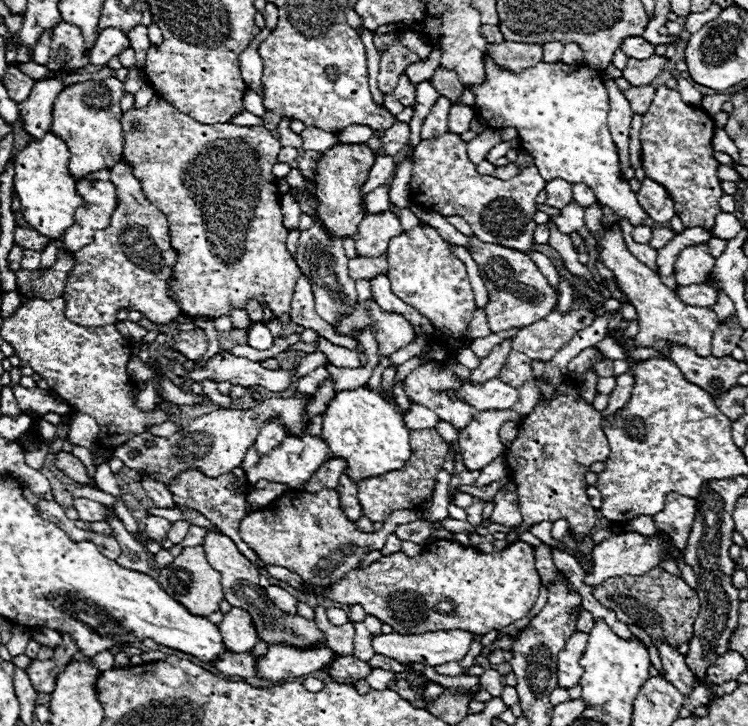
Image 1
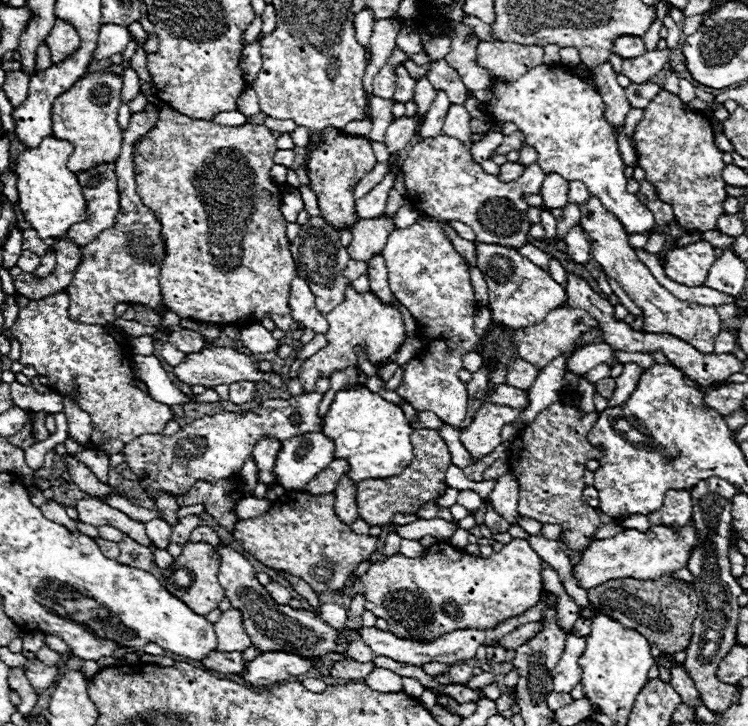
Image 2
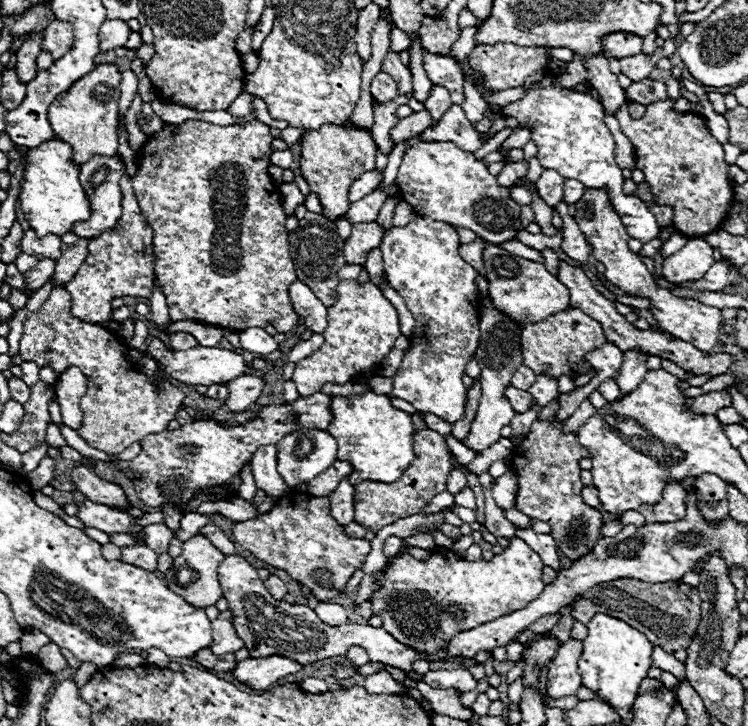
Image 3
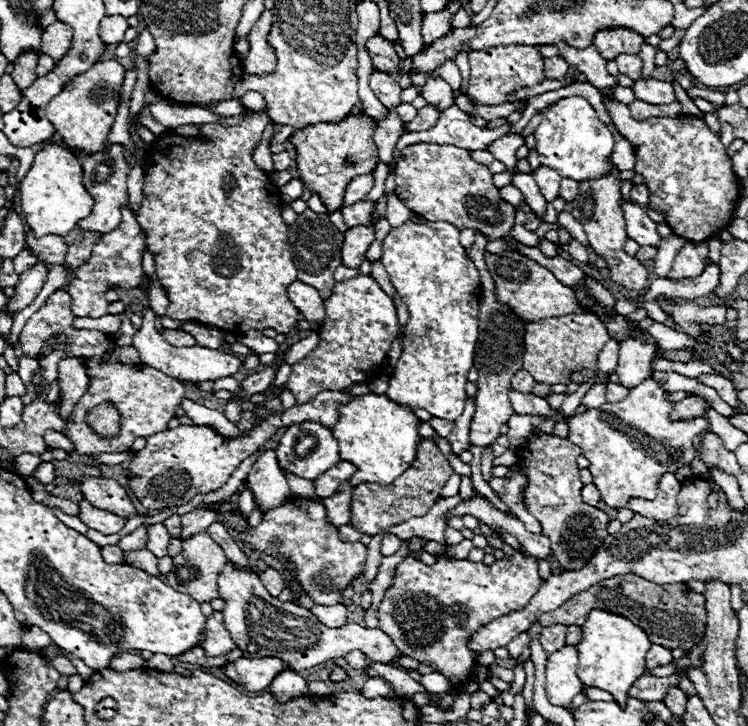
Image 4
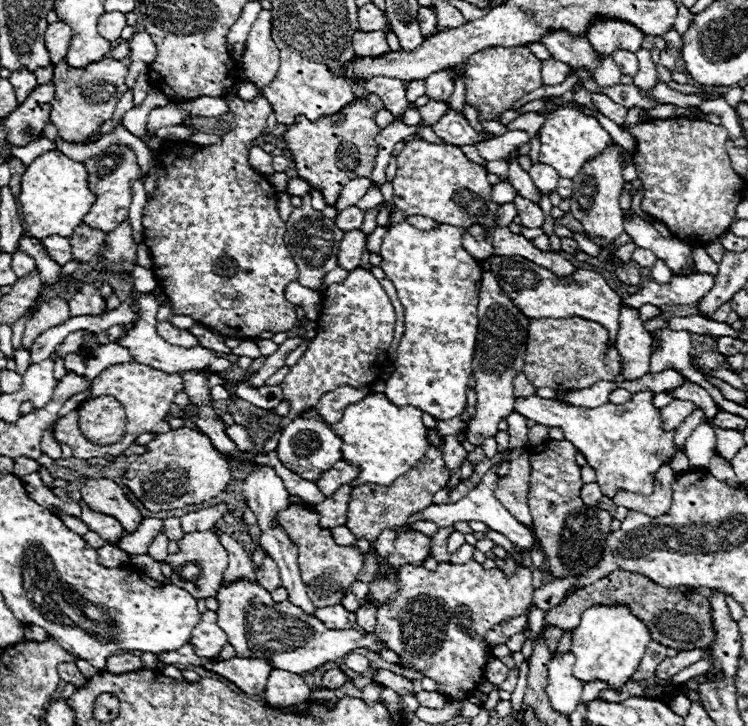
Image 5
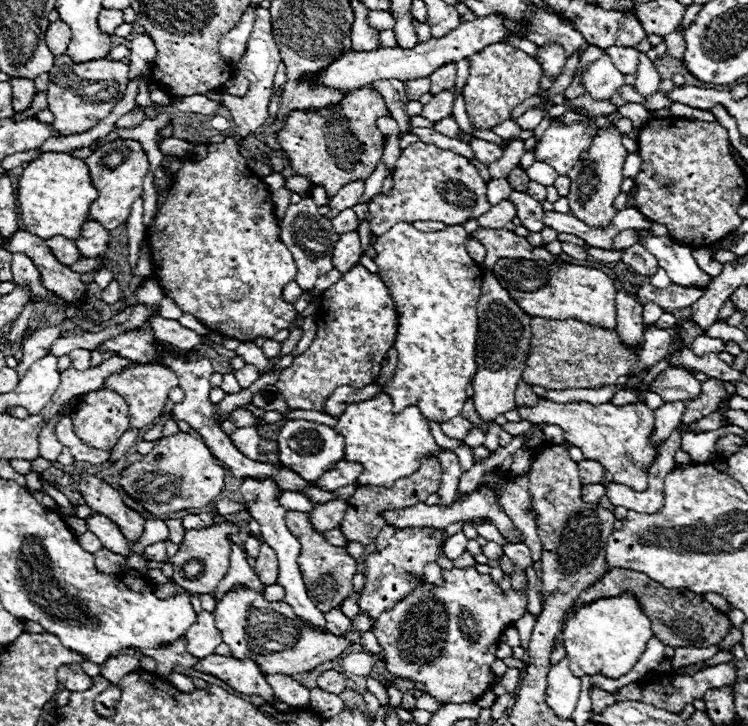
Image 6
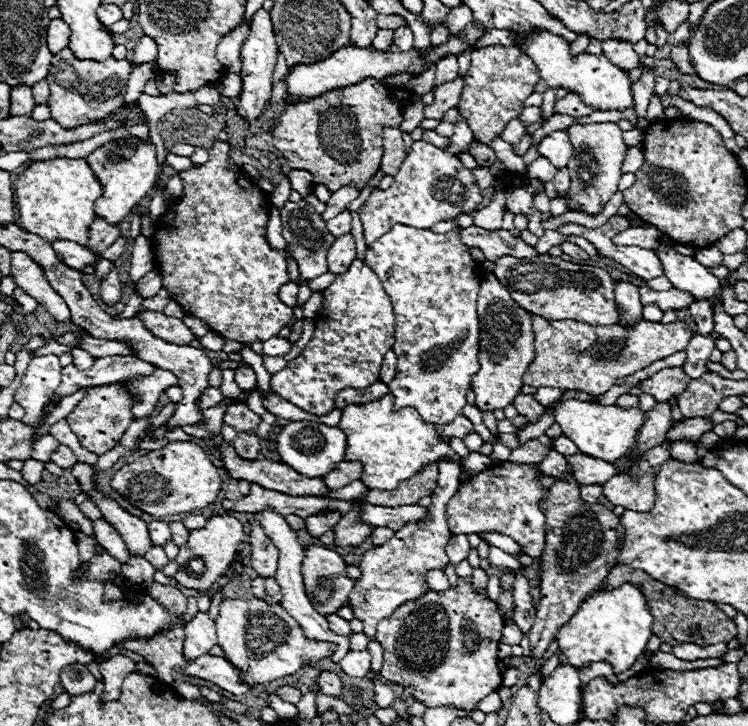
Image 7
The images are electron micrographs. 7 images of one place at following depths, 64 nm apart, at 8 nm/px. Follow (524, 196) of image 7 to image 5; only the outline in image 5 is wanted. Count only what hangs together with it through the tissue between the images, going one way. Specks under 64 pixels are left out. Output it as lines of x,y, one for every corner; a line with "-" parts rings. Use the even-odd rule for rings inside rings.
518,194
514,198
514,206
518,210
522,226
526,226
526,228
542,228
542,224
544,224
544,212
542,212
542,208
536,202
532,202
528,198
522,198

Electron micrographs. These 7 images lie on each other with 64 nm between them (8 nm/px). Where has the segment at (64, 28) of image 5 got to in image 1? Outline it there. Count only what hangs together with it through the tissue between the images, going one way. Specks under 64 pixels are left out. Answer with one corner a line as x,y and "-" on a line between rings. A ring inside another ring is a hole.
58,22
54,26
50,48
48,70
78,70
90,62
88,56
84,56
84,38
80,28
68,22

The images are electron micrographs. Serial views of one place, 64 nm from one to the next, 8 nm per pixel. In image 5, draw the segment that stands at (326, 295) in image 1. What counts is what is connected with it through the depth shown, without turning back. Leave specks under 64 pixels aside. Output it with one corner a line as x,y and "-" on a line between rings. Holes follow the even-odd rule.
306,194
302,198
302,204
296,206
290,214
290,218
286,220
286,234
284,234
284,242
298,266
298,282
302,282
302,286
310,286
310,288
318,288
318,284
322,282
322,278
334,270
336,264
336,254
338,254
338,246
340,240
344,238
344,232
336,228
336,224
330,218
324,218
318,210
312,208
310,204
310,194

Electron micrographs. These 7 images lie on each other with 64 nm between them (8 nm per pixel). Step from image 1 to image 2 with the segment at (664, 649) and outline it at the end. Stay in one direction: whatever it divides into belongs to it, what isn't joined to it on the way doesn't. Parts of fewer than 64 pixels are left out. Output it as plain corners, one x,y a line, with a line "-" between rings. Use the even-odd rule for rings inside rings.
678,664
674,670
670,670
670,674
672,674
672,682
670,684
674,686
674,690
678,690
682,702
688,704
688,706
692,706
696,710
702,704
702,700
700,700
700,696
696,692
696,686
694,686
692,678
686,674
684,666

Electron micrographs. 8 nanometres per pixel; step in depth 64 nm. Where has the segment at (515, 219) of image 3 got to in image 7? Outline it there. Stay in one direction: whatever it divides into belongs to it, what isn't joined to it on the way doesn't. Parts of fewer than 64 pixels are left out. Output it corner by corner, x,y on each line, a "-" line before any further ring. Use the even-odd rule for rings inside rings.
414,142
412,152
406,156
402,168
394,176
394,184
388,190
374,190
364,206
358,210
367,247
376,238
386,234
394,224
406,224
412,228
432,228
440,220
456,218
460,212
470,212
480,204
482,194
474,184
474,176
464,168
458,158
428,142

